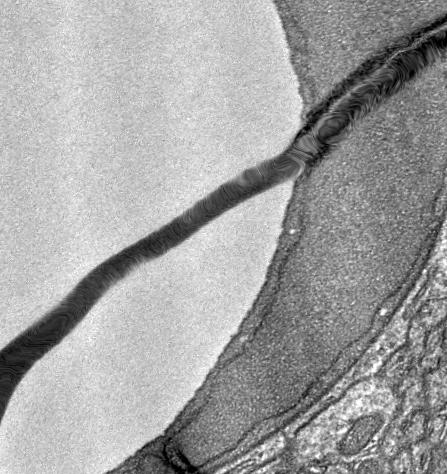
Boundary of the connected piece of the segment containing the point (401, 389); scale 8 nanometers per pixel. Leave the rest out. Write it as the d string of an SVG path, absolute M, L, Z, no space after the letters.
M417 366L396 386L396 394L398 412L391 426L403 427L415 412L424 410L426 405L425 383Z

